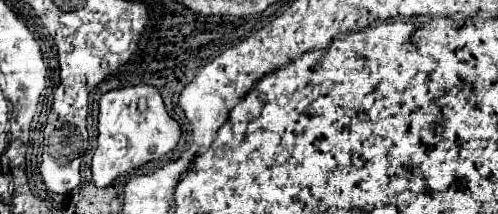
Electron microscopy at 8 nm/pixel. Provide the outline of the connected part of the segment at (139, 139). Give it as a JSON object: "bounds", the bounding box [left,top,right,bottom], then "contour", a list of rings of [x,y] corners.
{"bounds":[92,86,180,188],"contour":[[[126,86],[100,98],[98,148],[92,158],[92,180],[98,188],[110,186],[120,174],[138,168],[170,152],[180,140],[178,122],[166,112],[164,100],[154,86]]]}

